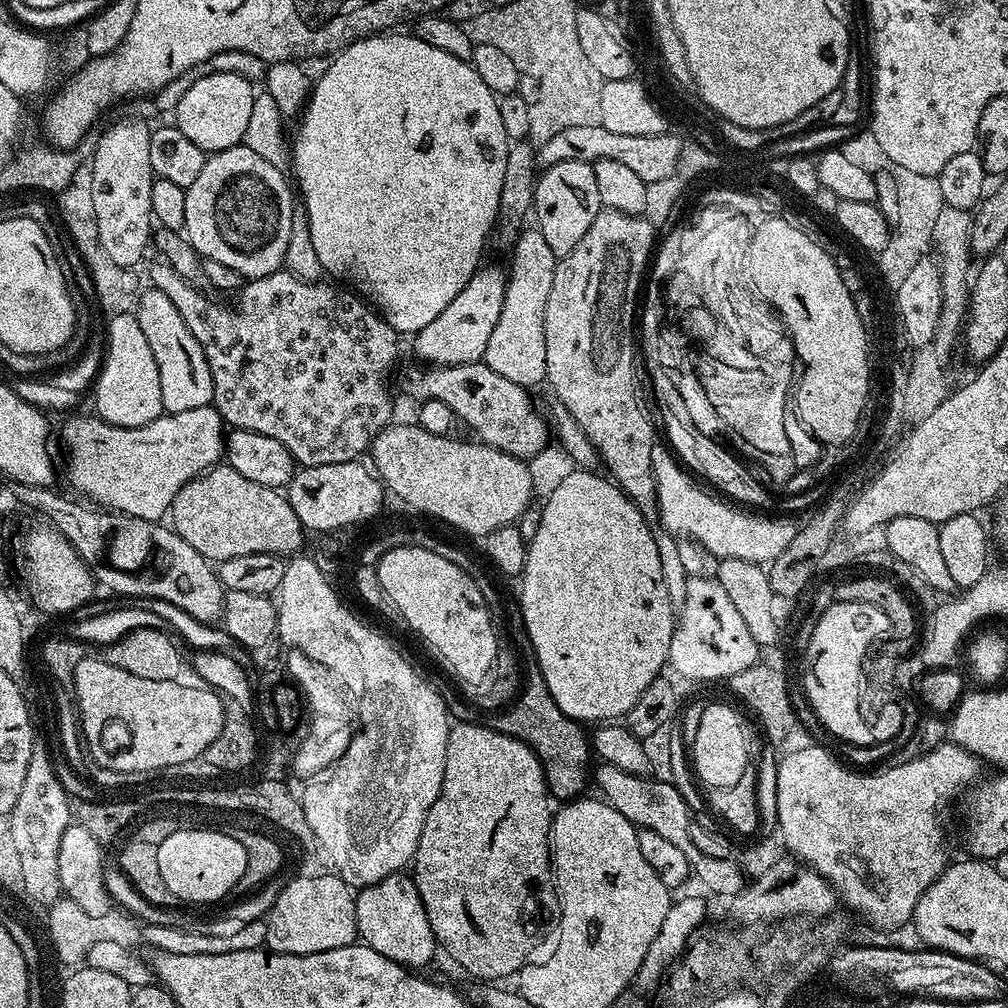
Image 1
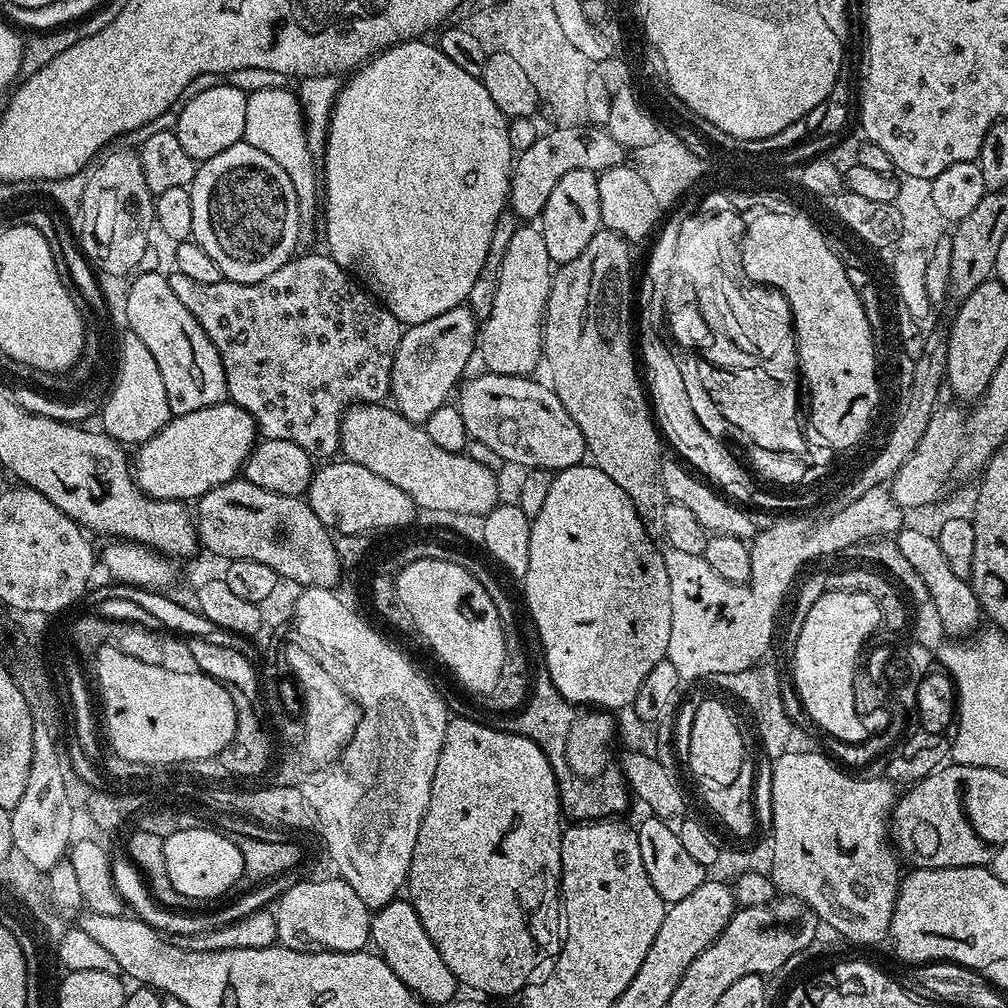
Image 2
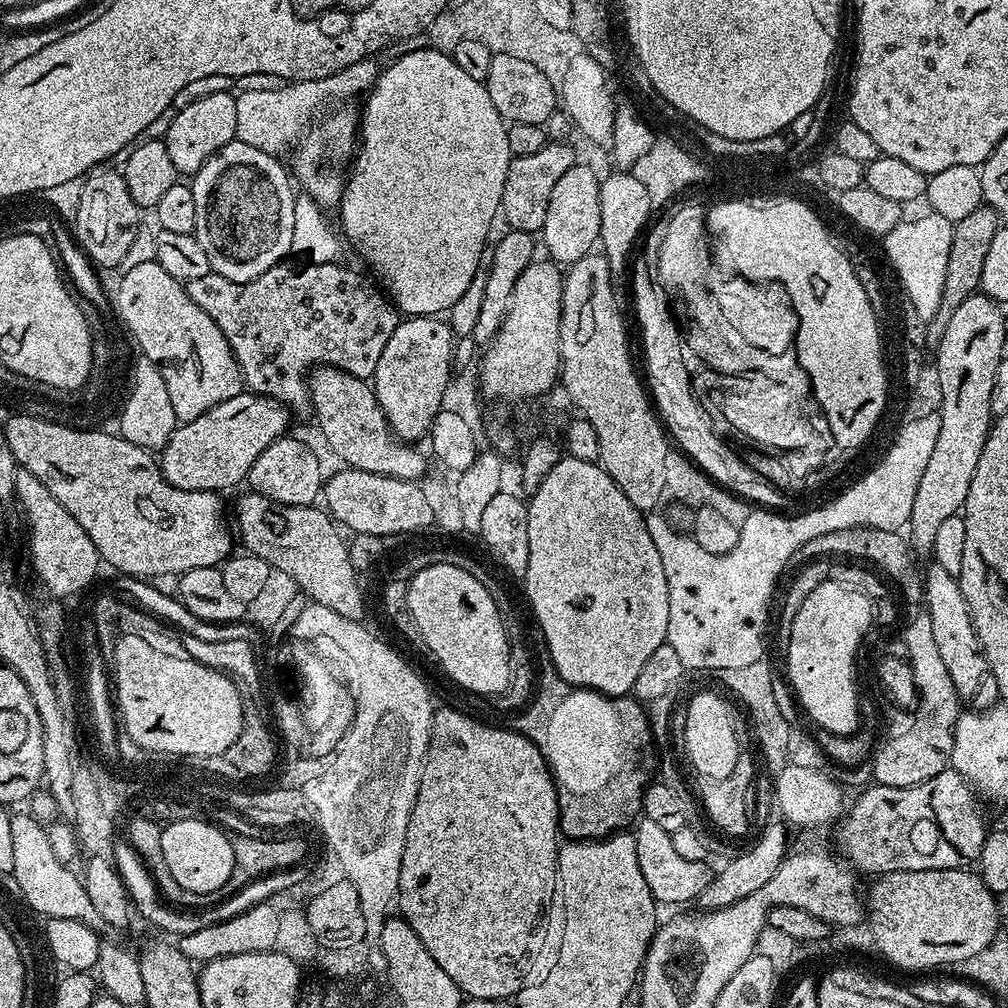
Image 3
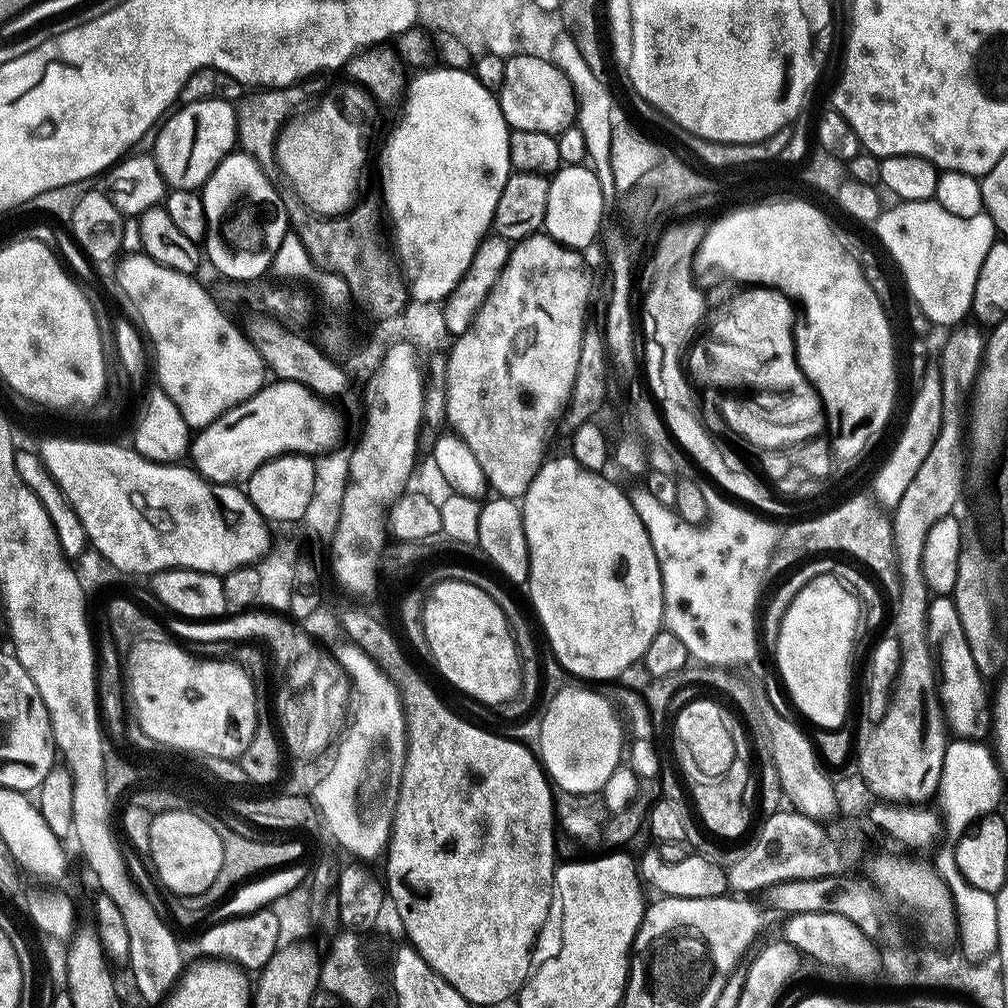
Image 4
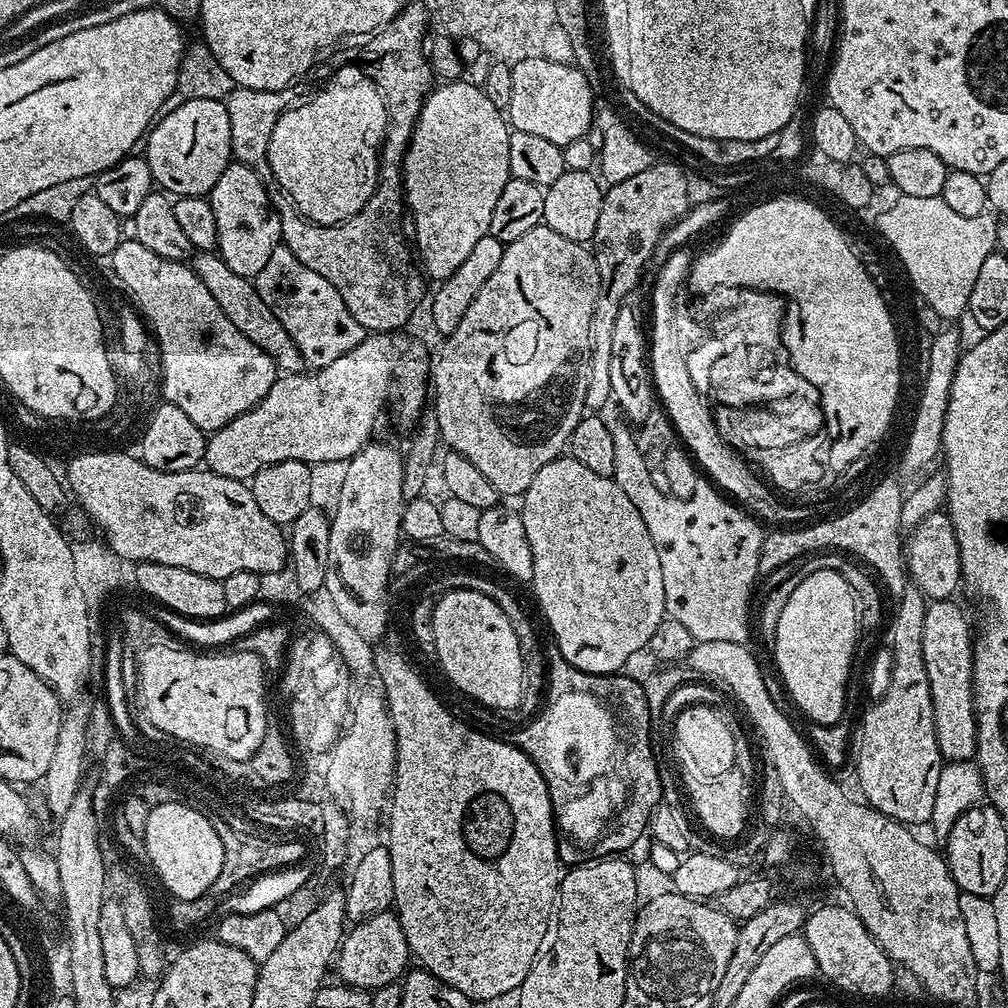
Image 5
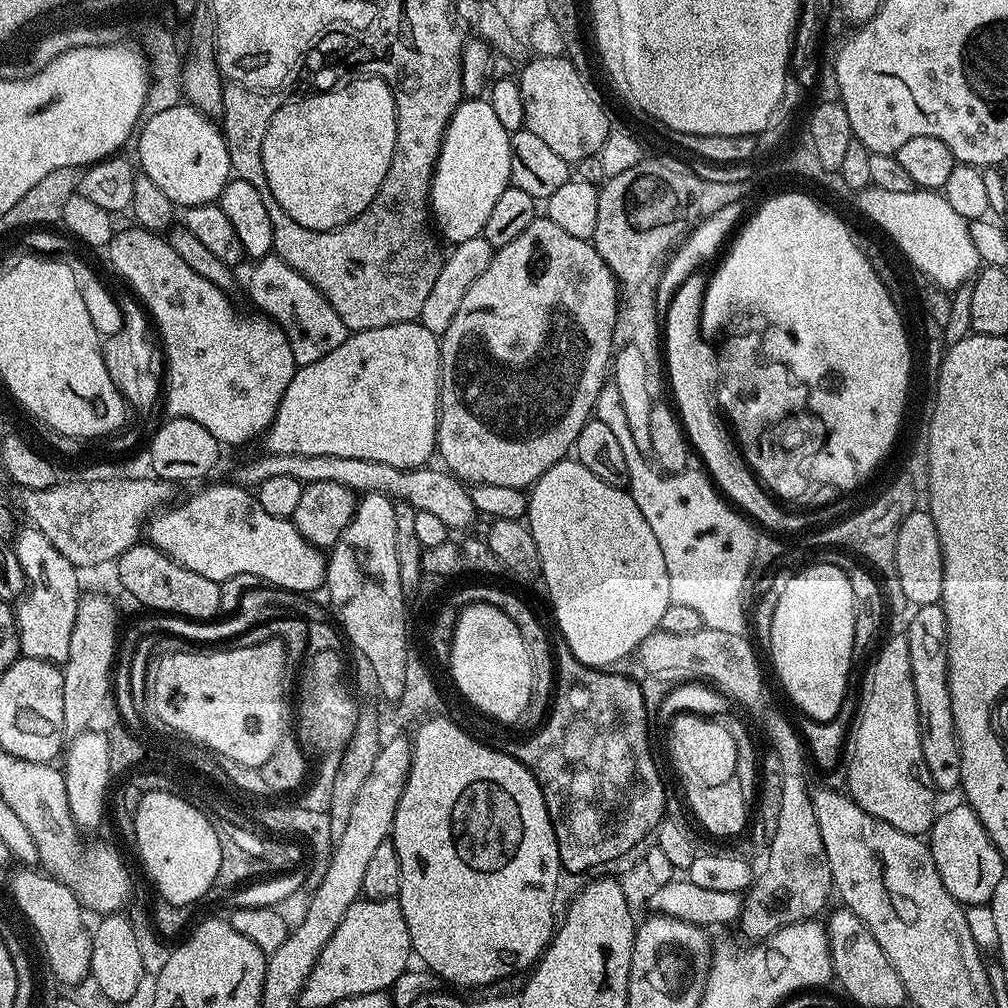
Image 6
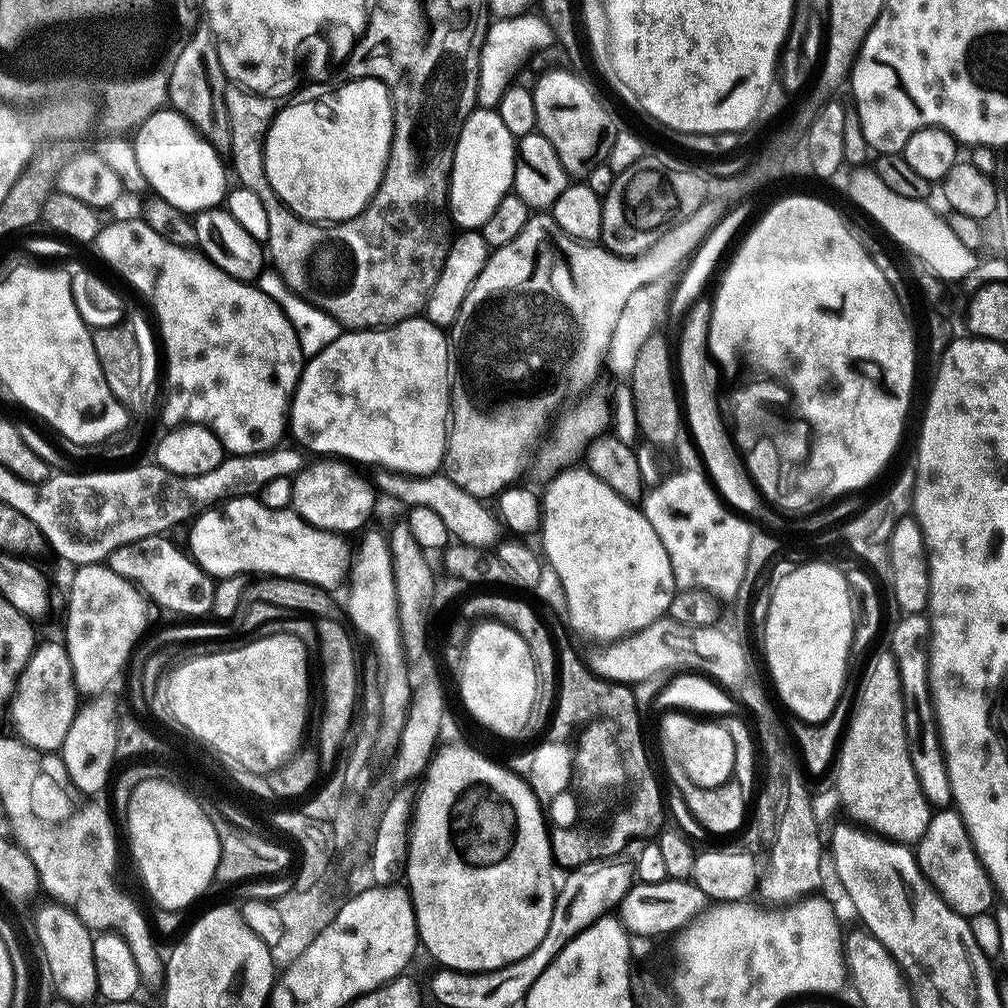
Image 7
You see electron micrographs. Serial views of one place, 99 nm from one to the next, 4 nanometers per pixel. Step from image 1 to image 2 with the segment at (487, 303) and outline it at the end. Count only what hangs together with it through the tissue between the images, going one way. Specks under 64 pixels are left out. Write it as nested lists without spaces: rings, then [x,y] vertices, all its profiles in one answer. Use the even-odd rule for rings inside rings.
[[[468,306],[451,308],[438,318],[405,327],[392,363],[390,400],[396,411],[412,423],[423,425],[434,410],[449,403],[477,348],[478,316]]]

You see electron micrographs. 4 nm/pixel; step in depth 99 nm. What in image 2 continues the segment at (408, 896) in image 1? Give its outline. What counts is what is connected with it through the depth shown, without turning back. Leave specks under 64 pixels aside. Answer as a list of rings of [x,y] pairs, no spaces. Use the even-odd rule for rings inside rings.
[[[397,898],[375,909],[371,913],[372,931],[370,933],[371,943],[375,951],[406,982],[406,986],[415,996],[419,996],[425,1005],[444,1004],[448,999],[451,1001],[457,995],[458,982],[454,974],[450,974],[450,966],[442,962],[442,954],[430,942],[430,934],[422,926],[414,906],[407,899]]]

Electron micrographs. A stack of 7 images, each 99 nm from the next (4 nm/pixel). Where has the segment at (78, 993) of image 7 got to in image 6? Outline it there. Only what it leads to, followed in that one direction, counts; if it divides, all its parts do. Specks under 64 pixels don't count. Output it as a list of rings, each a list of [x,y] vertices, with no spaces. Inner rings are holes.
[[[20,866],[20,869],[12,876],[12,896],[16,899],[16,904],[20,907],[20,912],[32,923],[32,928],[36,931],[36,936],[40,939],[40,944],[44,947],[44,960],[48,963],[48,968],[64,984],[80,984],[87,981],[90,976],[90,954],[92,953],[92,934],[90,924],[84,921],[86,917],[85,909],[80,907],[78,898],[54,876],[45,874],[43,871],[31,872],[28,866]]]

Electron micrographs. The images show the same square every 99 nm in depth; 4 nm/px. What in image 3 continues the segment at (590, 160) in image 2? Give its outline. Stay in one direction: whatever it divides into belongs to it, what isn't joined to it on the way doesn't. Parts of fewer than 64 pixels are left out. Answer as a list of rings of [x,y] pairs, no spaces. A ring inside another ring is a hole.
[[[549,142],[538,154],[512,156],[506,170],[506,182],[502,186],[499,215],[504,216],[507,227],[514,232],[539,233],[546,222],[546,206],[550,206],[550,194],[554,182],[578,163],[576,152],[568,144]]]

